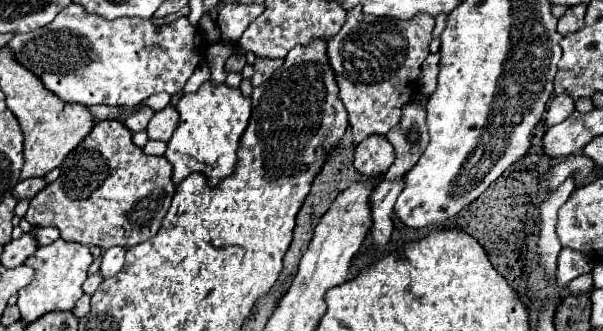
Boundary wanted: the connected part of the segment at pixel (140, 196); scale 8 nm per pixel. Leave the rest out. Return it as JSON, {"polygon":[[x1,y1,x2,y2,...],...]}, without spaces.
{"polygon":[[103,120,95,122,91,134,81,146,71,152,63,166,61,176,47,184,35,198,31,198,31,206,25,214,35,226,53,226,61,232,63,240,73,240,83,246,99,246,113,248,137,246,157,234,161,222,171,206,171,198,175,194,175,184,171,180,171,164,165,156,145,156,141,148,131,142,131,132,119,120]]}

